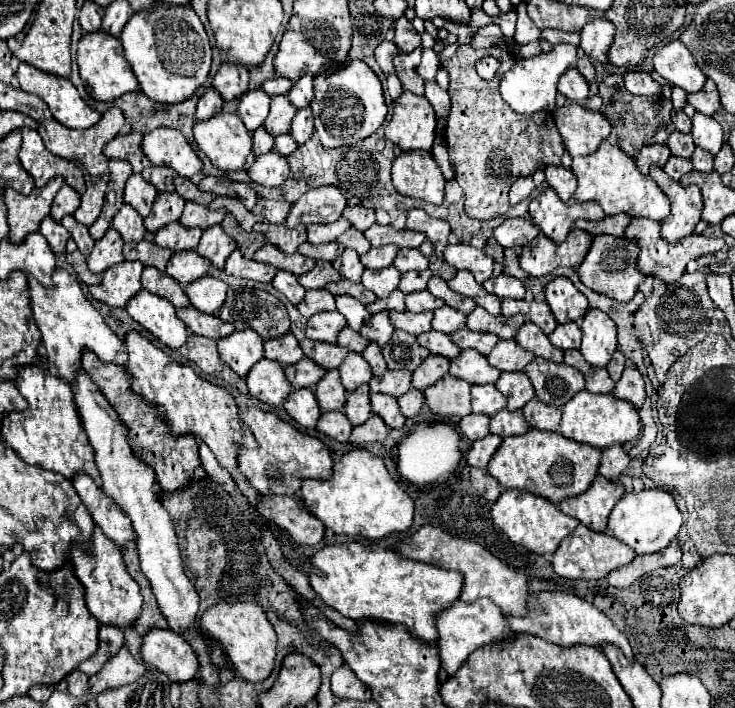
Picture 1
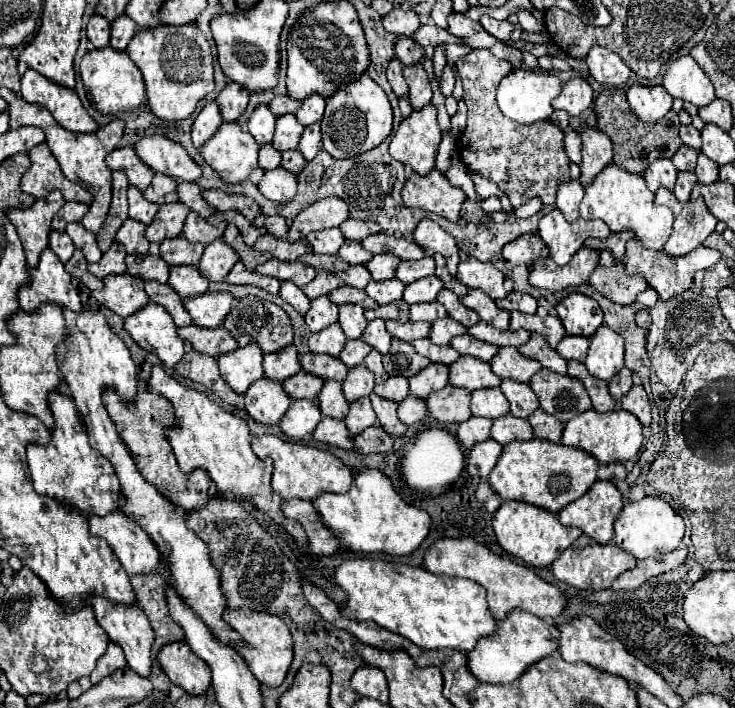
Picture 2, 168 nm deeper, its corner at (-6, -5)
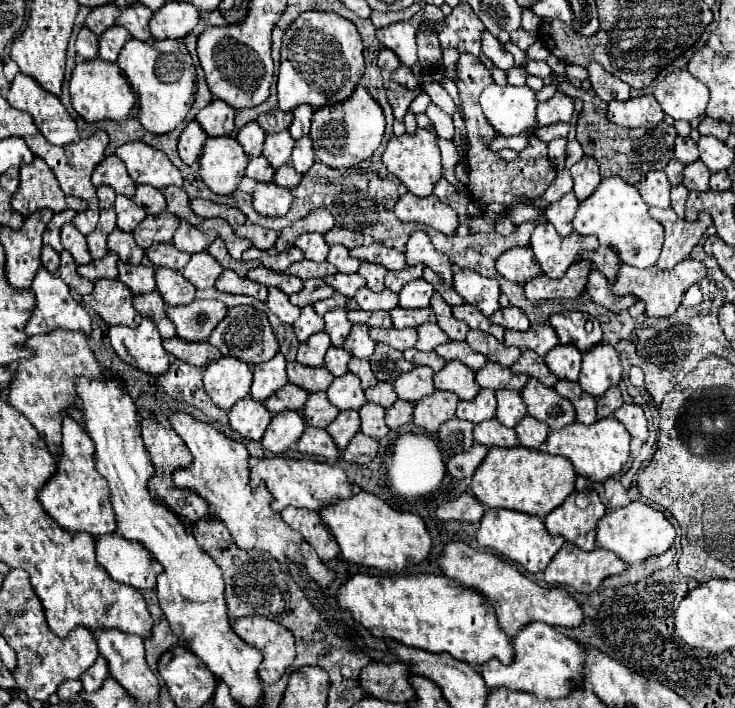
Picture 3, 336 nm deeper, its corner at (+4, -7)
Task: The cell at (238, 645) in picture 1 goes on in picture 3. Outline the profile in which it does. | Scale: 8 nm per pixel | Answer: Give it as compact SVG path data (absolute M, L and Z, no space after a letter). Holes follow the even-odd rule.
M241 617L233 623L235 633L263 653L259 677L263 683L277 683L295 659L295 639L291 631L265 617Z

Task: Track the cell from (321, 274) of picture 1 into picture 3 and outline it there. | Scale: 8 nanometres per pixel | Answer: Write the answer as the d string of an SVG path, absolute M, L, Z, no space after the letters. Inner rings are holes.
M309 279L305 281L305 287L295 293L295 295L289 295L289 301L297 307L305 307L305 305L311 305L315 301L321 301L321 299L327 299L333 295L333 289L325 283L325 281L317 281L317 279Z

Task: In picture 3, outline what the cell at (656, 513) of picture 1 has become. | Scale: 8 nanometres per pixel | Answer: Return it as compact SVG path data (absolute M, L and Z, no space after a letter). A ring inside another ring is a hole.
M633 501L627 507L607 511L597 525L597 545L601 549L613 551L627 565L645 561L647 557L665 553L675 541L675 527L663 511L657 511L641 501Z

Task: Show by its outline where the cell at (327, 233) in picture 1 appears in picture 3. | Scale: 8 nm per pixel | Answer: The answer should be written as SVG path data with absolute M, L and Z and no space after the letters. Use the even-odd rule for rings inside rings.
M305 233L295 241L295 247L299 247L305 253L305 259L315 261L315 263L323 263L327 259L329 253L329 245L325 243L323 235L319 233Z

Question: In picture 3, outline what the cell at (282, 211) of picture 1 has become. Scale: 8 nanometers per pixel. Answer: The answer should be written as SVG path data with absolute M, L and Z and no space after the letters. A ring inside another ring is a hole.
M249 221L245 225L241 225L241 229L237 229L235 235L237 237L243 237L243 239L249 239L257 249L263 249L263 251L273 249L275 239L277 239L277 233L275 231L261 229L261 227L257 227L257 225L249 223Z

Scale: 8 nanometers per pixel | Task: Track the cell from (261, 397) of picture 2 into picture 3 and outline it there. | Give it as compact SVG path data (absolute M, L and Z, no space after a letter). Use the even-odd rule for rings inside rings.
M251 397L237 401L229 411L229 427L251 441L261 441L269 421L271 413Z

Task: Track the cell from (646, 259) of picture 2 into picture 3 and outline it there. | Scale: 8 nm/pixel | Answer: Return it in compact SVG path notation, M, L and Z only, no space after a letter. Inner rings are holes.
M695 259L681 261L679 265L673 267L673 273L661 271L661 269L657 271L655 267L637 269L637 267L631 267L631 265L621 265L617 281L613 283L611 289L613 289L615 295L635 295L635 297L639 297L645 303L645 315L649 315L649 317L671 317L677 311L677 307L681 305L683 293L693 283L699 283L699 279L703 279L705 273L707 273L705 265L695 261Z

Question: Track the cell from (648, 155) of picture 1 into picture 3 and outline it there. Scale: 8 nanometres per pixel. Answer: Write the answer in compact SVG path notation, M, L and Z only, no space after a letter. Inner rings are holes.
M663 171L647 173L639 183L639 193L649 207L669 207L669 191L671 185Z

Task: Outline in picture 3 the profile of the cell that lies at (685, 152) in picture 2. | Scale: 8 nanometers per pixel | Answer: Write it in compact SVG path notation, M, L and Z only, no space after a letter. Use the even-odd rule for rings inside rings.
M671 159L663 171L665 171L671 185L679 185L683 181L683 165L677 159Z

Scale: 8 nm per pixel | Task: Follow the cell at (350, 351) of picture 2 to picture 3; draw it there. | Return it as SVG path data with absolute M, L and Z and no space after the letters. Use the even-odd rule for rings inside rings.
M331 347L325 355L325 367L335 375L341 377L347 373L347 363L349 363L351 355L343 349L343 347Z

